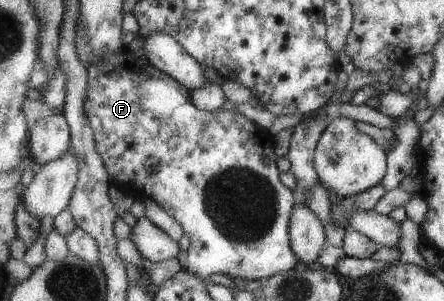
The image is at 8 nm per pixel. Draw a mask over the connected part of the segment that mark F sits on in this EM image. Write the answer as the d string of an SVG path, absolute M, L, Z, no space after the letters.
M123 47L113 56L108 56L104 62L91 64L88 67L88 92L86 92L86 116L92 128L95 130L95 143L104 159L109 176L113 184L130 193L134 199L142 199L143 195L155 200L172 218L176 218L185 233L190 238L187 248L185 263L182 269L190 274L196 274L200 278L208 278L212 274L225 274L231 278L242 278L244 281L267 280L277 274L289 274L298 265L298 256L294 254L291 244L290 227L294 208L297 206L294 190L286 188L280 180L280 170L276 166L276 154L272 154L272 138L256 122L252 122L239 112L230 110L216 110L210 112L200 110L192 100L191 91L176 82L172 76L158 70L145 56L136 57Z

